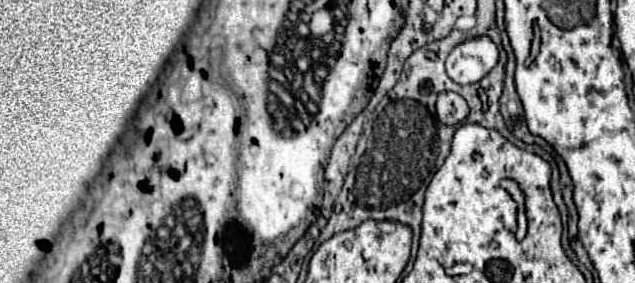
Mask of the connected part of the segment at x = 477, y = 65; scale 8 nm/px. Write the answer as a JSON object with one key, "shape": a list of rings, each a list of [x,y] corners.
{"shape":[[[486,35],[470,37],[450,51],[446,59],[446,73],[460,85],[472,85],[480,83],[496,63],[498,47],[494,41]]]}

